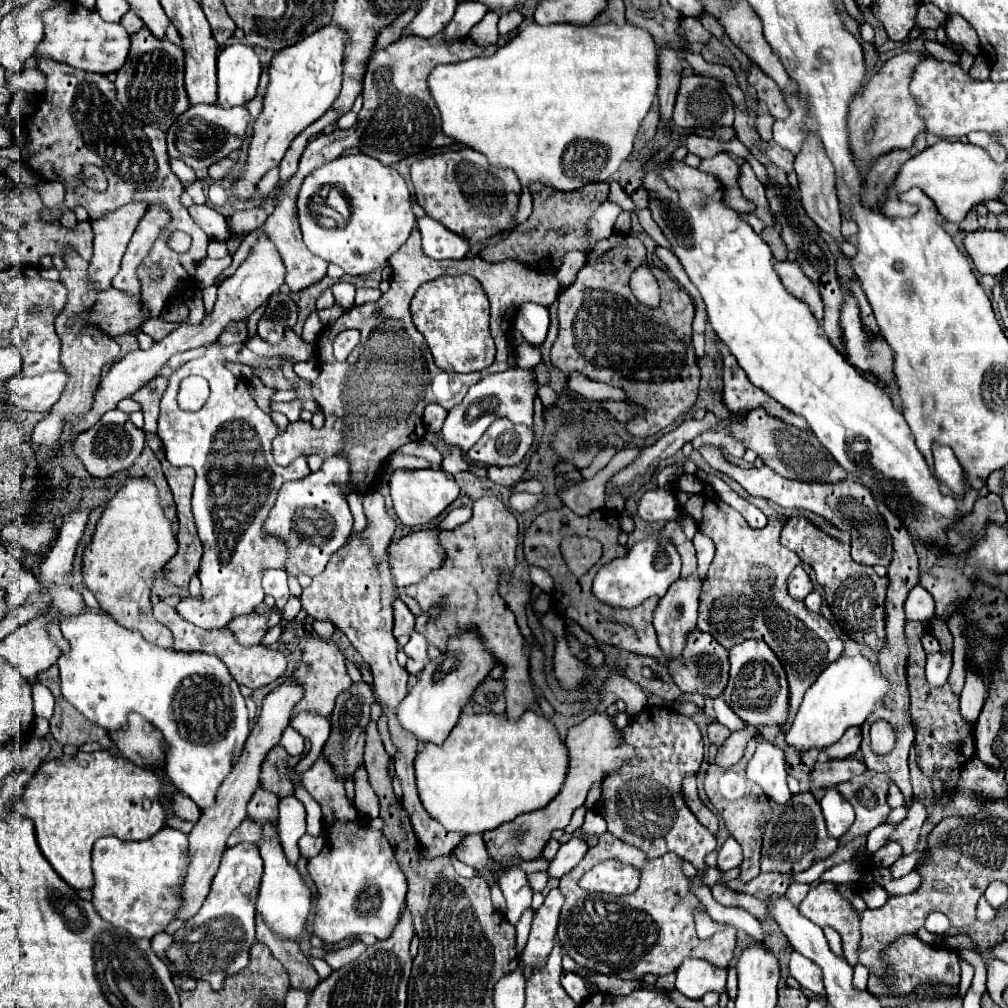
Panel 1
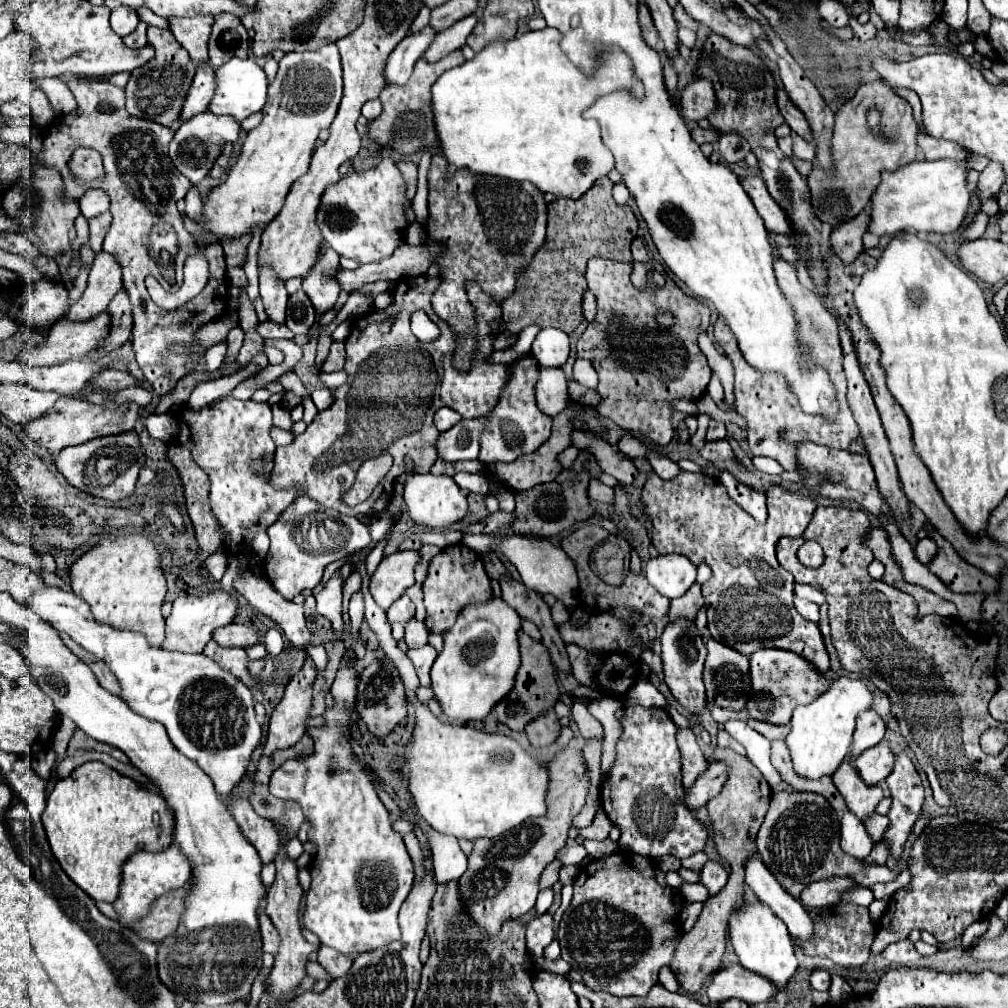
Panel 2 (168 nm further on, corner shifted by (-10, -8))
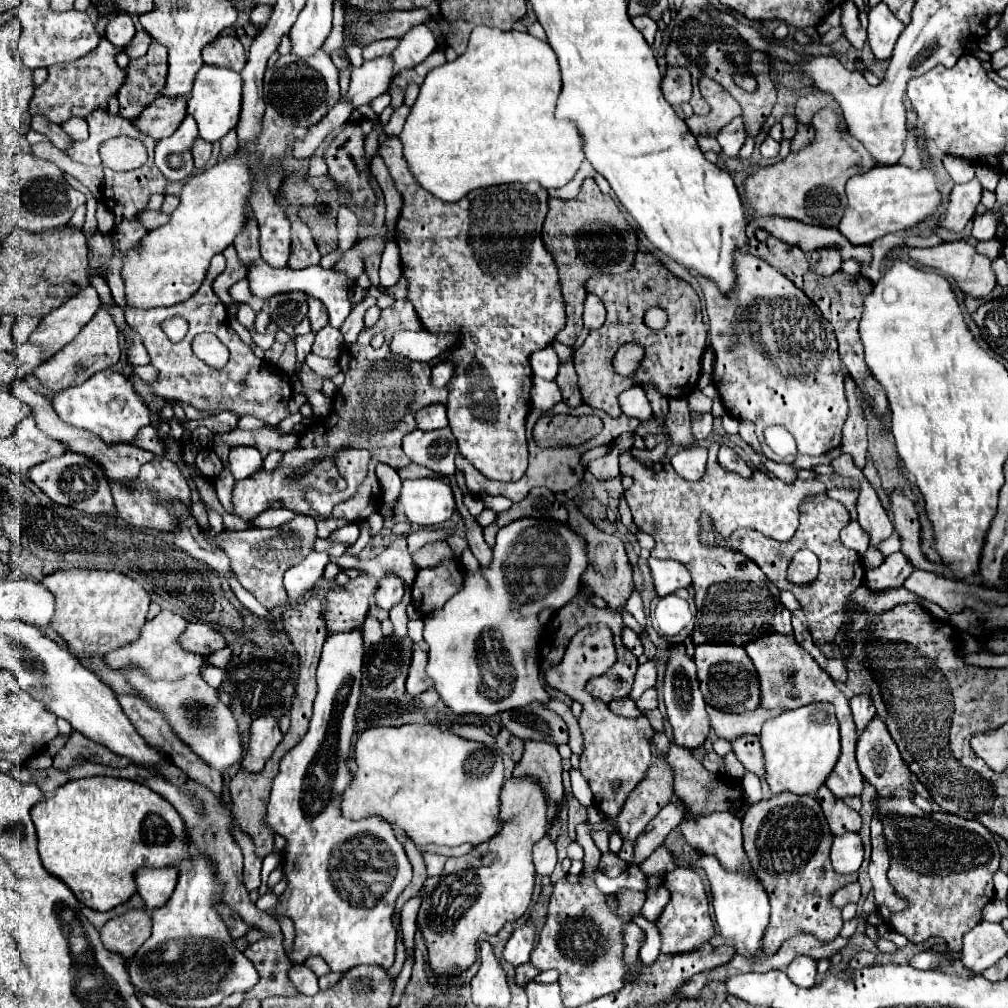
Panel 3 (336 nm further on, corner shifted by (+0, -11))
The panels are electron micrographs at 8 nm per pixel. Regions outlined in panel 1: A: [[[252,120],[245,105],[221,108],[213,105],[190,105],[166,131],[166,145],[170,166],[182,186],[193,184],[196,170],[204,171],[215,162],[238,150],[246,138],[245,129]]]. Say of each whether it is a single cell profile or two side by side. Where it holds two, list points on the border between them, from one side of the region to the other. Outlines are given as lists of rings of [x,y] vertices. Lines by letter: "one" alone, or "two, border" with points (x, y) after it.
A: two, border (170, 157), (180, 158), (195, 170)

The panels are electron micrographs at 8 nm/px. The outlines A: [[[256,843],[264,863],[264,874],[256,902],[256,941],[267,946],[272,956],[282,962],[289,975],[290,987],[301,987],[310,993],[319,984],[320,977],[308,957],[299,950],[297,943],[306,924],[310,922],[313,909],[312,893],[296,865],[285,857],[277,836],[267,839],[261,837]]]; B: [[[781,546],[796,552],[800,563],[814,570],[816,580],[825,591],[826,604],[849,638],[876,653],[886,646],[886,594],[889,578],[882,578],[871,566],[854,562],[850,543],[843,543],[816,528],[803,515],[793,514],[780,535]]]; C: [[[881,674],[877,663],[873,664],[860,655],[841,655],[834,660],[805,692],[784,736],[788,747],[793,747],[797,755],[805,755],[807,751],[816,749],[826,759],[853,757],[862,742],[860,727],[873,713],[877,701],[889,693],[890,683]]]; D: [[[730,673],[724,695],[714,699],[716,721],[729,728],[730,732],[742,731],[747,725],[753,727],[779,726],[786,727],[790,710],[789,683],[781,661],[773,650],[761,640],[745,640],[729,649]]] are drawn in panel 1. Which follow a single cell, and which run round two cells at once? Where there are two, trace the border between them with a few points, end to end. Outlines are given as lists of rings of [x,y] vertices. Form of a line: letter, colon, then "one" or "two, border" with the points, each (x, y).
A: two, border (256, 913), (258, 912), (261, 915), (265, 923), (276, 934), (297, 941)
B: one
C: two, border (859, 727), (857, 725), (849, 727), (839, 739), (822, 753)
D: two, border (721, 697), (734, 711), (748, 724)

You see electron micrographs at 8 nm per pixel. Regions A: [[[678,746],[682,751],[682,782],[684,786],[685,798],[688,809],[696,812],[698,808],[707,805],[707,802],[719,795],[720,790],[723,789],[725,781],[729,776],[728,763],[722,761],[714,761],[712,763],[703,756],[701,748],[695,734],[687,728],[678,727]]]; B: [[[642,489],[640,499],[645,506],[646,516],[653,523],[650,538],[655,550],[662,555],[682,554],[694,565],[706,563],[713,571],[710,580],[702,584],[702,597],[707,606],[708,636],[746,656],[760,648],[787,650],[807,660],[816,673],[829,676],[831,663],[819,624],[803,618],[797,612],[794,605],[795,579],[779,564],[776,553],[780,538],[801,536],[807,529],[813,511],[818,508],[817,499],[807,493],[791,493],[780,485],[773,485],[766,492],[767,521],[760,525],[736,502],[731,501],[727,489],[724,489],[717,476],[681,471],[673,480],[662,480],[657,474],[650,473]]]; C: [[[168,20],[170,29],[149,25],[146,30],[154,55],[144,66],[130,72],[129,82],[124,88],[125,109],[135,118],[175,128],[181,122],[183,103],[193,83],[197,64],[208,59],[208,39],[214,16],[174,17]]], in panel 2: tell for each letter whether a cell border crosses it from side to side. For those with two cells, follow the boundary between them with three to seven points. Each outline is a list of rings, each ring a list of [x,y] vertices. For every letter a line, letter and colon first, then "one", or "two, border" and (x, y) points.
A: two, border (710, 763), (693, 785), (685, 790)
B: one
C: two, border (170, 29), (174, 38), (197, 63)

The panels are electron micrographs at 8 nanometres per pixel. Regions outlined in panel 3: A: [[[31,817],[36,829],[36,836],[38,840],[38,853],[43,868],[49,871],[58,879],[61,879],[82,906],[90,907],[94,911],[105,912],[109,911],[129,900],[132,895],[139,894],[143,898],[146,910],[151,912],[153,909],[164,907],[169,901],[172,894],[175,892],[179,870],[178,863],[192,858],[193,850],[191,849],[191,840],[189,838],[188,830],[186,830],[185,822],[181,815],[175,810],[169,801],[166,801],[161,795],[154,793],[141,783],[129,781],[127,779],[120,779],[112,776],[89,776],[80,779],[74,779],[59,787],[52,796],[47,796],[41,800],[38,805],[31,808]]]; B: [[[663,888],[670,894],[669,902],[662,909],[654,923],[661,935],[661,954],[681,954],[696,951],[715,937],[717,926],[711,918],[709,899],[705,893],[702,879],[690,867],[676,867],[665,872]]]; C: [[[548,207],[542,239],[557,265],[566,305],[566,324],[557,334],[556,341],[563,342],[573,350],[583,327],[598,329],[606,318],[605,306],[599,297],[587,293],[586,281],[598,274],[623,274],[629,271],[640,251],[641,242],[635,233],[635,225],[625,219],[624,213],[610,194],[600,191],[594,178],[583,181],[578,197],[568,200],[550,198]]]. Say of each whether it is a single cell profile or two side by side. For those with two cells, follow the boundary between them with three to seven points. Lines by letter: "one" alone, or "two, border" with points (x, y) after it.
A: two, border (177, 866), (142, 867), (135, 874), (138, 893)
B: one
C: two, border (587, 293), (582, 303), (581, 320), (584, 326)

